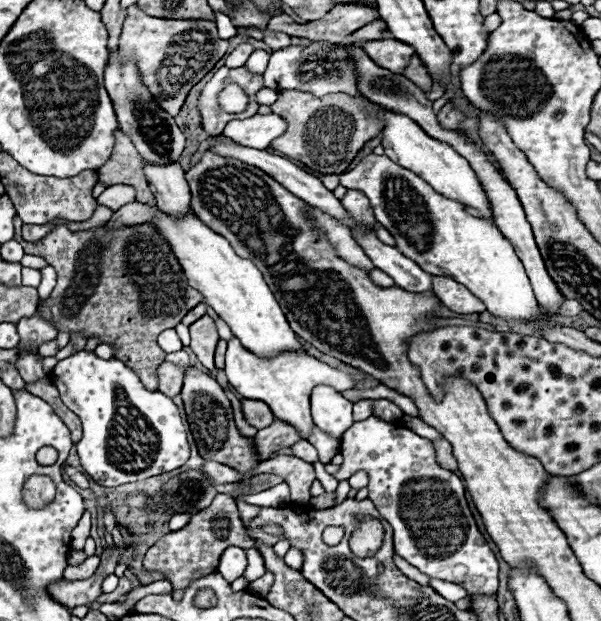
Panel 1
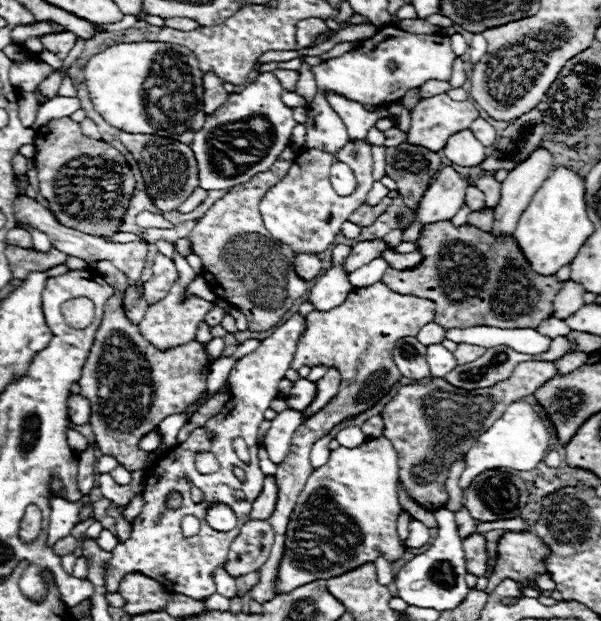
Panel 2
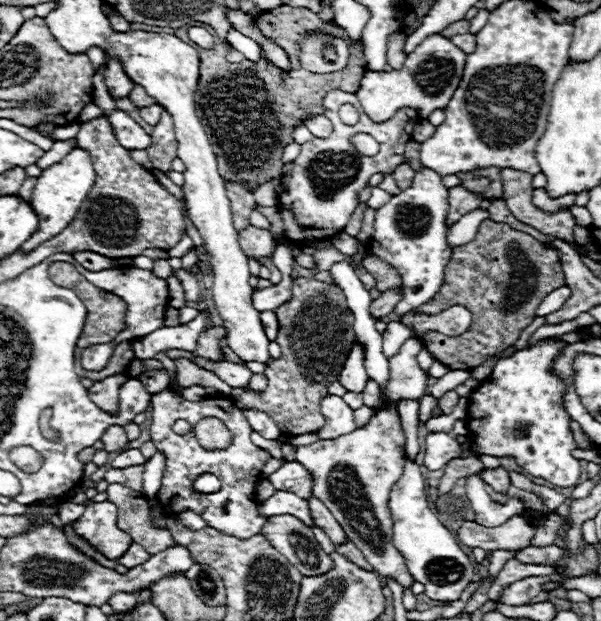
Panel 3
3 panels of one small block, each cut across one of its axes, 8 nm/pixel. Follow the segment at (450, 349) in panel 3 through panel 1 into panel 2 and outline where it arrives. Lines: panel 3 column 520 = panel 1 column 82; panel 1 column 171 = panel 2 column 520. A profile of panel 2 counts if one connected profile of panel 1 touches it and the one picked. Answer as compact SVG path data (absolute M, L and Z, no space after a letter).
M450 220L434 222L426 226L422 236L416 242L420 254L424 254L422 262L410 270L392 270L388 268L382 280L390 290L400 294L416 294L420 298L428 298L436 302L434 322L444 328L460 328L460 326L504 326L504 328L528 328L538 326L542 320L552 316L552 302L556 294L562 290L564 282L552 276L540 276L532 270L530 262L524 258L518 242L512 234L504 238L496 238L490 232L482 232L476 226L464 224L454 226Z

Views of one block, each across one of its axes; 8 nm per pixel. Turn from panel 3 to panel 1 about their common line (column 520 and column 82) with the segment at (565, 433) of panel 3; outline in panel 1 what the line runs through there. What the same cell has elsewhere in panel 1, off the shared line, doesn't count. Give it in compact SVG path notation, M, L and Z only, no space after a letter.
M80 350L74 356L58 362L58 366L52 370L50 382L60 390L62 402L82 420L84 434L82 440L76 444L78 458L84 468L84 474L88 474L96 484L120 486L126 482L136 482L136 480L144 480L150 476L176 470L184 462L188 462L190 446L186 440L186 430L180 420L178 406L162 392L146 390L138 374L132 368L128 368L122 360L118 358L102 360L96 356L96 352Z

